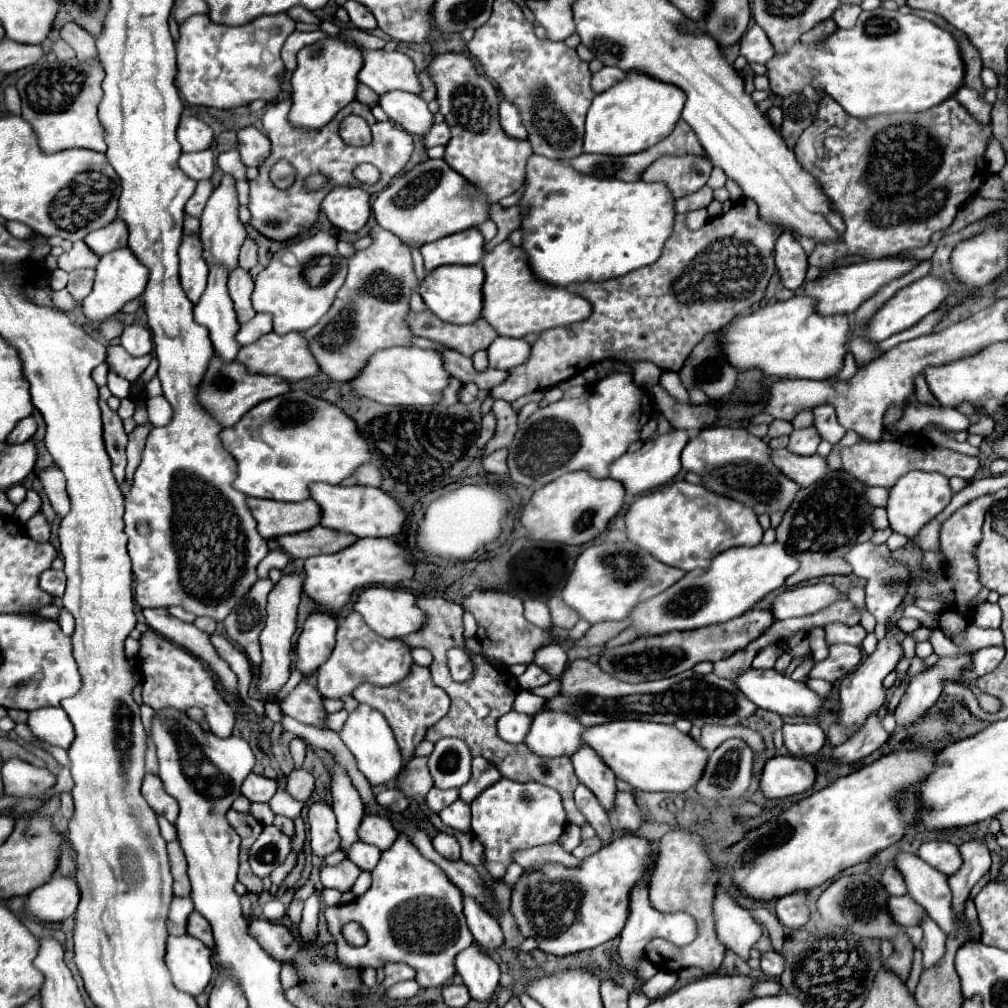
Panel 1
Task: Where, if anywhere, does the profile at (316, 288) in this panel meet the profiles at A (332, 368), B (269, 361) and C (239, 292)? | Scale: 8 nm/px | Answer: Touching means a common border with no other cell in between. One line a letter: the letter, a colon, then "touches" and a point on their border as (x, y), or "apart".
A: touches (333, 300)
B: touches (286, 333)
C: touches (251, 298)

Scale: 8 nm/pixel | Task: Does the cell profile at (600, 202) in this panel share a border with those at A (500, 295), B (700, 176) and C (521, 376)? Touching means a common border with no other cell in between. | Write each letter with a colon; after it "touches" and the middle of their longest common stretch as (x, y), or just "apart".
A: touches (534, 274)
B: touches (663, 187)
C: touches (632, 271)

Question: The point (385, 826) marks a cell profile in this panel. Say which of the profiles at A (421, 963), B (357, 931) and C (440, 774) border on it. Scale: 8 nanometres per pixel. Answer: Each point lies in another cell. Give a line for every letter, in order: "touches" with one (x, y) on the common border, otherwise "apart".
A: touches (392, 843)
B: apart
C: apart

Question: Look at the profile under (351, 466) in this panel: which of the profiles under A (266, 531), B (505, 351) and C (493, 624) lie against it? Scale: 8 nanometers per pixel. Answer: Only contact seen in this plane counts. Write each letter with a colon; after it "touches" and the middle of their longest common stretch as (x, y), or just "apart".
A: touches (278, 500)
B: apart
C: apart

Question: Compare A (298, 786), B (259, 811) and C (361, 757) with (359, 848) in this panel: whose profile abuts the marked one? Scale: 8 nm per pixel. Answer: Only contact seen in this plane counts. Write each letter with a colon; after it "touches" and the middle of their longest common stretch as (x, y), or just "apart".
A: apart
B: apart
C: apart

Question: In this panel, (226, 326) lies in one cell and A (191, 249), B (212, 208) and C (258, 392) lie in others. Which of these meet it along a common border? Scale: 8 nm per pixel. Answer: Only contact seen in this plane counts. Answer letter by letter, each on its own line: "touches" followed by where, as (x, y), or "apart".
A: touches (206, 285)
B: touches (221, 267)
C: touches (224, 360)

